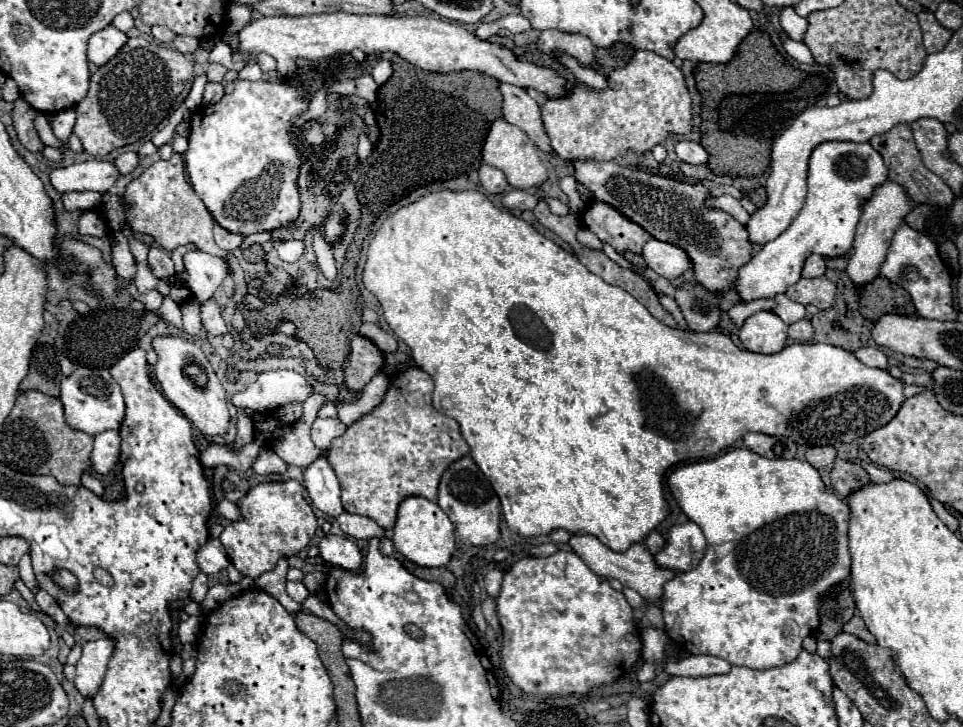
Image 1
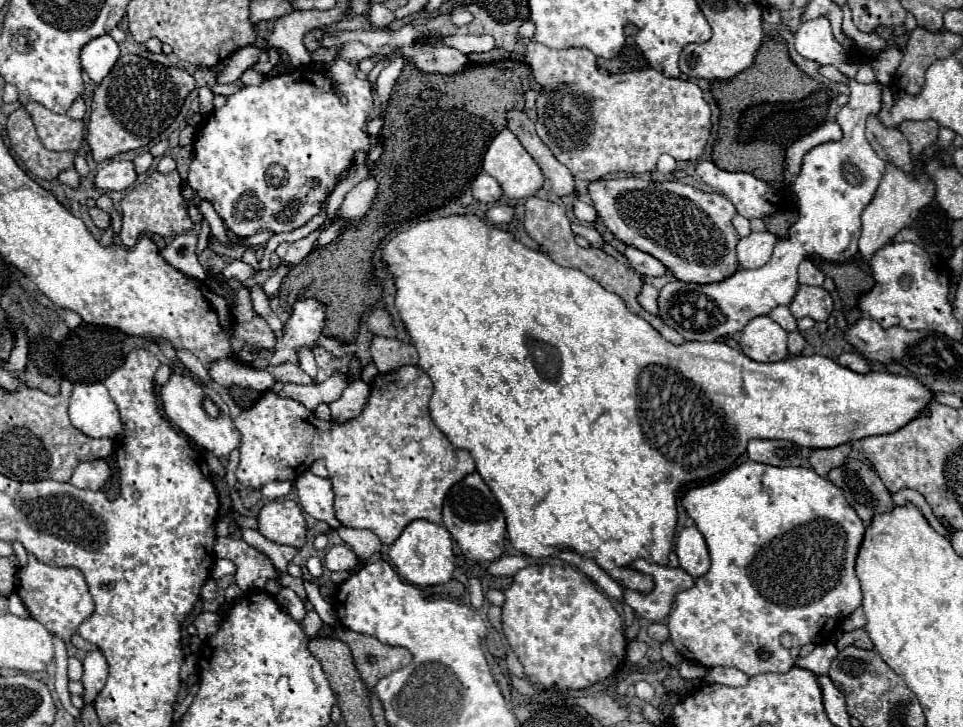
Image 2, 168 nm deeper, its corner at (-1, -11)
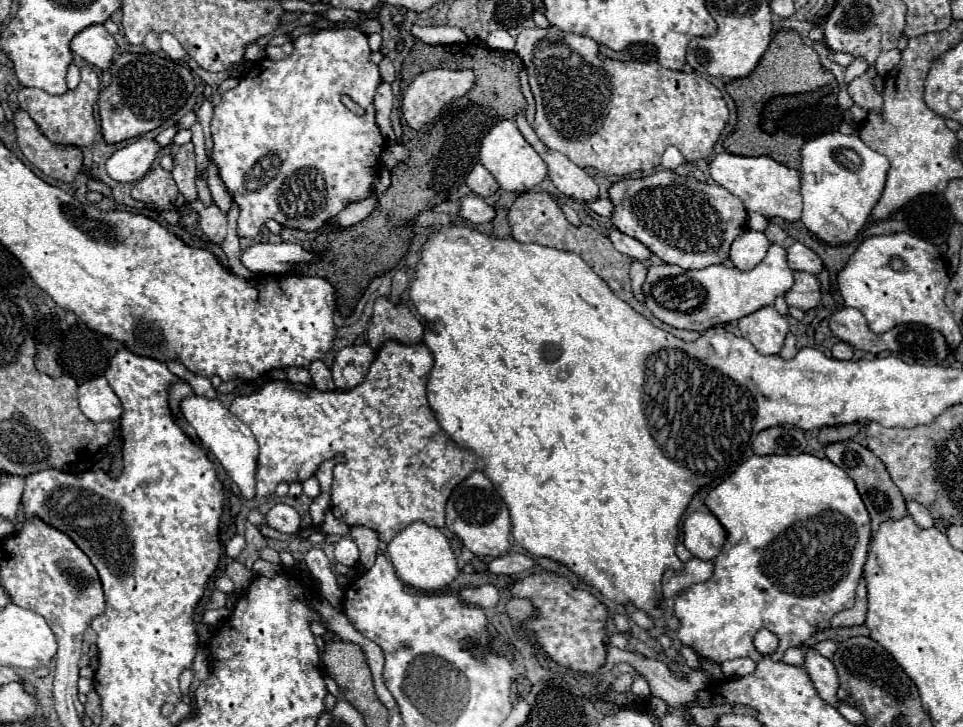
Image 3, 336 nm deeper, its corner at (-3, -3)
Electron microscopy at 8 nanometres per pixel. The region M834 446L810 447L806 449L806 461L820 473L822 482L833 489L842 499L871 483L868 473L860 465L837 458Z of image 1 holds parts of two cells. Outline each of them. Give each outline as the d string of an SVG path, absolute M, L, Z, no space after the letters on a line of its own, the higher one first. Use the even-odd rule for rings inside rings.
M834 446L810 447L806 449L806 461L820 473L822 482L828 489L833 489L830 480L830 470L837 459L837 450Z
M841 458L835 459L834 465L830 470L830 480L831 487L837 496L842 499L847 498L852 491L871 483L865 469Z

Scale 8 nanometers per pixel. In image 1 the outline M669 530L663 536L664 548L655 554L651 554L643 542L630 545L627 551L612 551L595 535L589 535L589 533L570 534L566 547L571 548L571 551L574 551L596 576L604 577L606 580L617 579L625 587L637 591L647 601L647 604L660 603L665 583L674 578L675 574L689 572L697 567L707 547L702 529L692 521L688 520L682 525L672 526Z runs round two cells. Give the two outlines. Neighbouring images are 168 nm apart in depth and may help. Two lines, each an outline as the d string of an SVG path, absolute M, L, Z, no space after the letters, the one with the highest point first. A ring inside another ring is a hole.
M688 520L669 530L663 536L664 548L653 554L656 565L675 574L692 571L700 564L707 547L702 529Z
M584 533L570 534L566 547L571 548L571 551L574 551L596 576L604 577L606 580L617 579L625 587L637 591L647 604L660 603L665 583L675 576L674 571L662 569L656 565L653 554L648 551L643 542L630 545L627 551L617 552L603 545L595 535Z

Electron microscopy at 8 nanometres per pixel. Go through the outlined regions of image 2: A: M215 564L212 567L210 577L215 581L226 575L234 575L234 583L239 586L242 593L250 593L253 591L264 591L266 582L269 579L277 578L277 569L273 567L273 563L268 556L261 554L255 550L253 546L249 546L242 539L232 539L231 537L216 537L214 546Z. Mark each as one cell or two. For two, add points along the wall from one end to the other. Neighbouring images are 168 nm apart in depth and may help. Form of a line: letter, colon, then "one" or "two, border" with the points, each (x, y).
A: two, border (216, 559), (229, 559), (236, 566), (234, 574)

